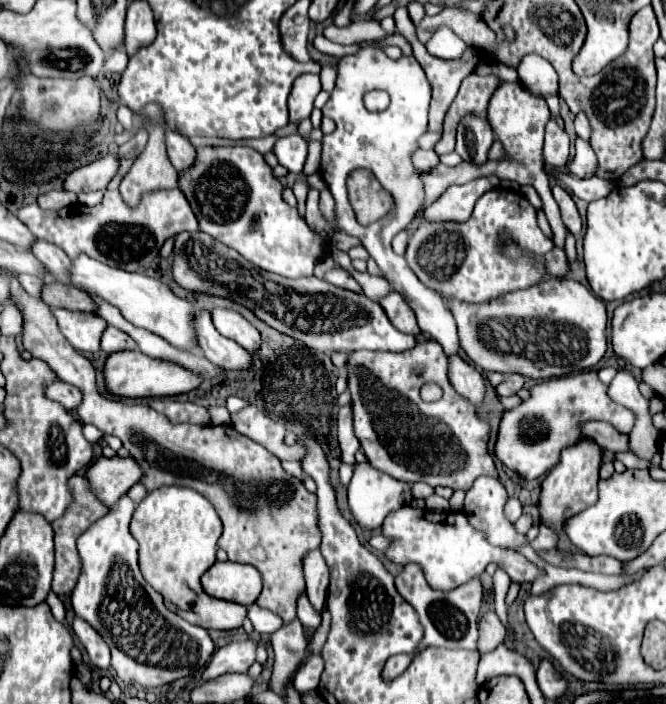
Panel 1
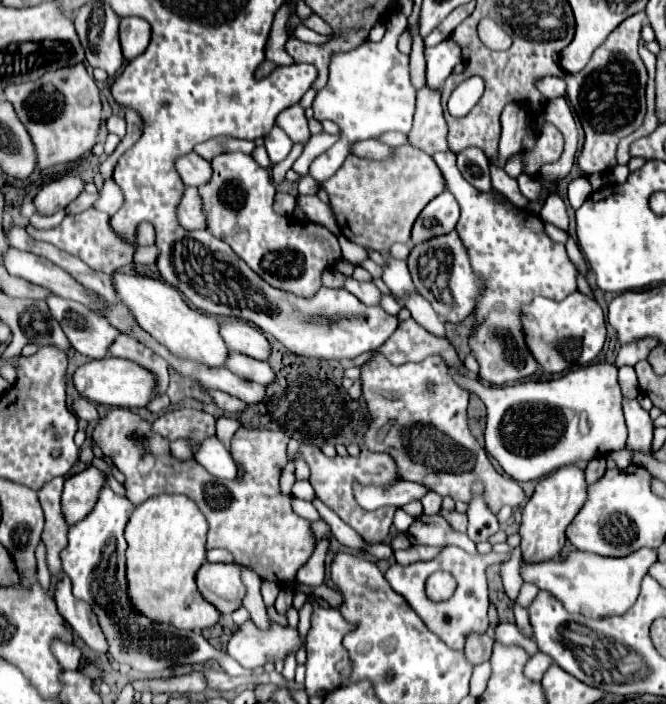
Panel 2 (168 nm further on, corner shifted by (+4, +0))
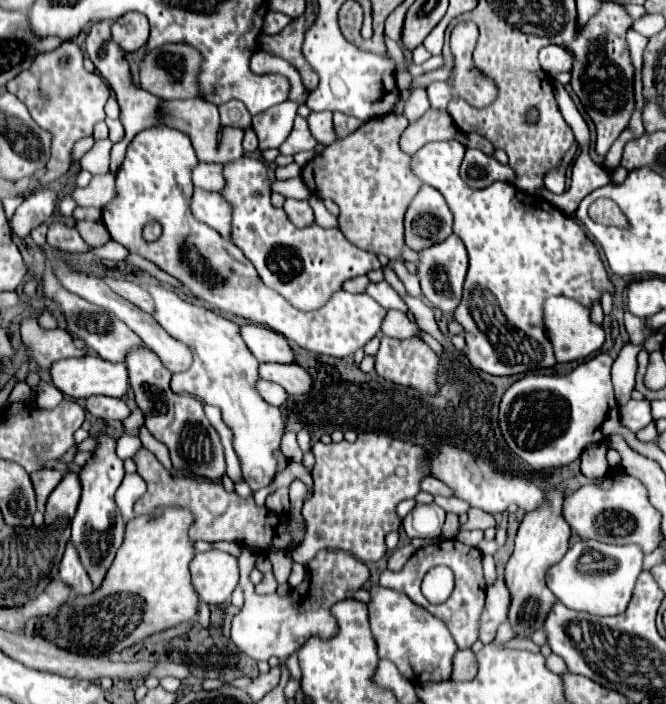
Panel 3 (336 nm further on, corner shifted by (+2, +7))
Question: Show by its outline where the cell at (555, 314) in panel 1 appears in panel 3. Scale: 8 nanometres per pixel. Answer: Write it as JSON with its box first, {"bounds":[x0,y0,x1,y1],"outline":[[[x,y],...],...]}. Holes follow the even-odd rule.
{"bounds":[544,297,604,363],"outline":[[[548,297],[546,301],[546,315],[544,323],[548,329],[548,335],[554,345],[554,355],[558,363],[568,363],[568,361],[582,361],[600,351],[604,345],[604,329],[600,325],[594,325],[590,321],[590,311],[584,309],[580,303],[566,299],[566,297]]]}

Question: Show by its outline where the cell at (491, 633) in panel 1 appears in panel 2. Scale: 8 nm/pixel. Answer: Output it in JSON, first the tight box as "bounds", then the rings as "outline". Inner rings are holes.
{"bounds":[464,634,494,666],"outline":[[[470,634],[470,636],[466,638],[464,654],[466,654],[466,658],[470,660],[470,664],[476,666],[476,664],[482,664],[482,662],[490,660],[490,656],[492,656],[492,646],[494,646],[494,638]]]}

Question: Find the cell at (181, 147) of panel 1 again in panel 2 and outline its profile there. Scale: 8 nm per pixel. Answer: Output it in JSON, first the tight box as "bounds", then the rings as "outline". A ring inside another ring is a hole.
{"bounds":[176,152,210,186],"outline":[[[196,152],[176,158],[176,170],[186,186],[206,184],[206,180],[210,178],[210,162],[200,158]]]}

